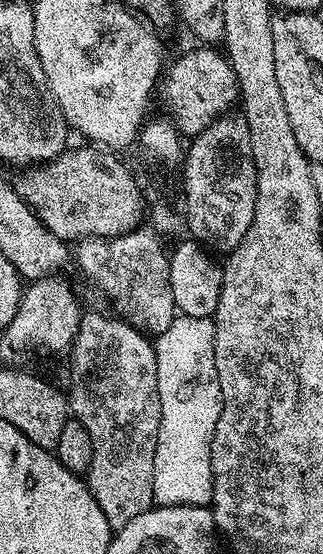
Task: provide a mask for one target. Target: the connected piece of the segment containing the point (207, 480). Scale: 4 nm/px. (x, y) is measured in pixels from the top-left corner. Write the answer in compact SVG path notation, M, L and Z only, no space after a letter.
M177 315L166 331L155 334L156 366L158 367L158 399L160 426L154 451L154 495L156 505L203 505L212 503L212 468L210 447L214 427L222 415L222 387L218 383L218 367L214 363L216 322L212 317Z

